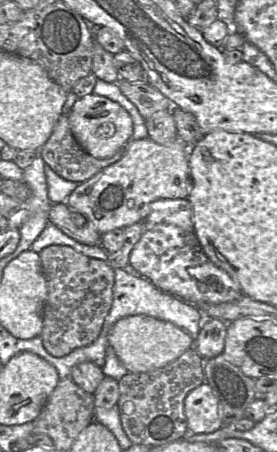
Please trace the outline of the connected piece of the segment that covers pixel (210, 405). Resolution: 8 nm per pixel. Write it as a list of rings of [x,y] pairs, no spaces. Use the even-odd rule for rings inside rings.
[[[207,383],[187,394],[184,399],[184,411],[191,434],[209,434],[223,426],[219,400]]]

